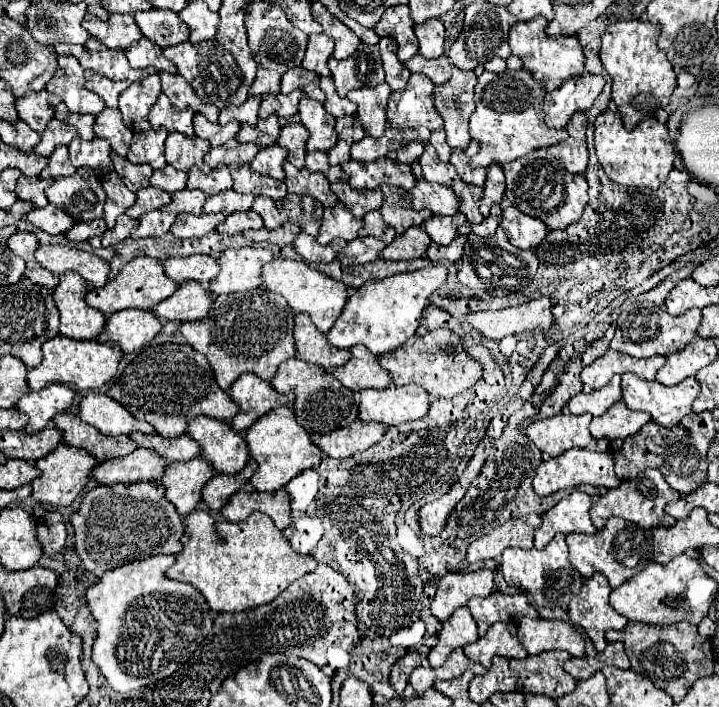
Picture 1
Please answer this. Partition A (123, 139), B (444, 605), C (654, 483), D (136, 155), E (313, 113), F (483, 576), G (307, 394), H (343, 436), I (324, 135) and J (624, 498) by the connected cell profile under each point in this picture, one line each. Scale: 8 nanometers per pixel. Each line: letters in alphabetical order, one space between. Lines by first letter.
A
B F
C J
D
E I
G
H

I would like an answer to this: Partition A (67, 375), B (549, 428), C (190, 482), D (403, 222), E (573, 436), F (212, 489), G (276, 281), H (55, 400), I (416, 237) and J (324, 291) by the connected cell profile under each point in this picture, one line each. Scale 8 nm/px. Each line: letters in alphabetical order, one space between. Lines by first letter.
A
B E
C
D
F
G J
H
I

